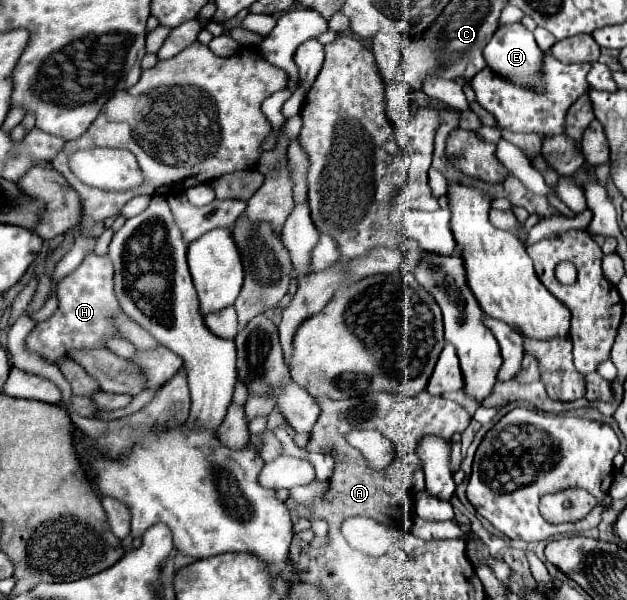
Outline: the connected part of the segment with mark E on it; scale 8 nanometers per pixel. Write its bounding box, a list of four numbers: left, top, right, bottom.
[483,22,545,90]

